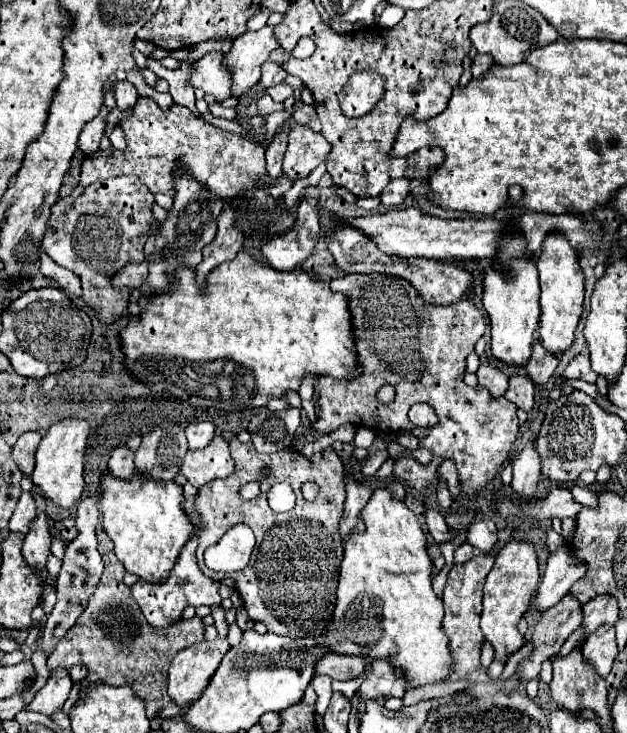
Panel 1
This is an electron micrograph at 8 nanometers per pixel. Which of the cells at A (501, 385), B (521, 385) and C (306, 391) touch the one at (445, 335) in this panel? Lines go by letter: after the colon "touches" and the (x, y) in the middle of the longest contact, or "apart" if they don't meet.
A: touches (489, 392)
B: touches (510, 401)
C: touches (315, 386)

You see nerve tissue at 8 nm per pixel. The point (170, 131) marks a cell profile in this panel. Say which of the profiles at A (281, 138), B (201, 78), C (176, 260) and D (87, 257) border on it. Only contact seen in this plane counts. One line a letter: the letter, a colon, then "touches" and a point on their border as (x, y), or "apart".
A: touches (265, 164)
B: apart
C: touches (195, 181)
D: touches (121, 175)

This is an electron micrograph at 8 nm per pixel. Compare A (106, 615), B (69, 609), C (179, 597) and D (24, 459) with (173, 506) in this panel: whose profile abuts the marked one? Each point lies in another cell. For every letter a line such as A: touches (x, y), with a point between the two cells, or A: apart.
A: touches (119, 560)
B: touches (98, 510)
C: touches (181, 548)
D: apart

